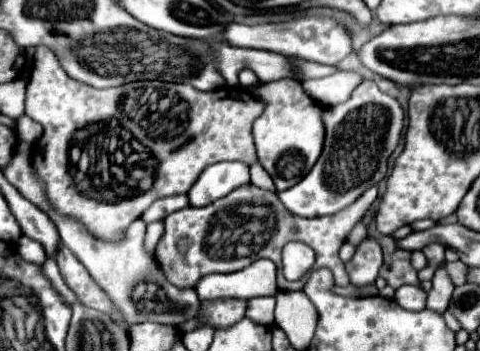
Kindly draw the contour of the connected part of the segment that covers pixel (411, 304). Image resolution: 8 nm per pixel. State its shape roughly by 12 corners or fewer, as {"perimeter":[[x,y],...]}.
{"perimeter":[[401,286],[393,298],[405,310],[425,310],[419,286]]}

